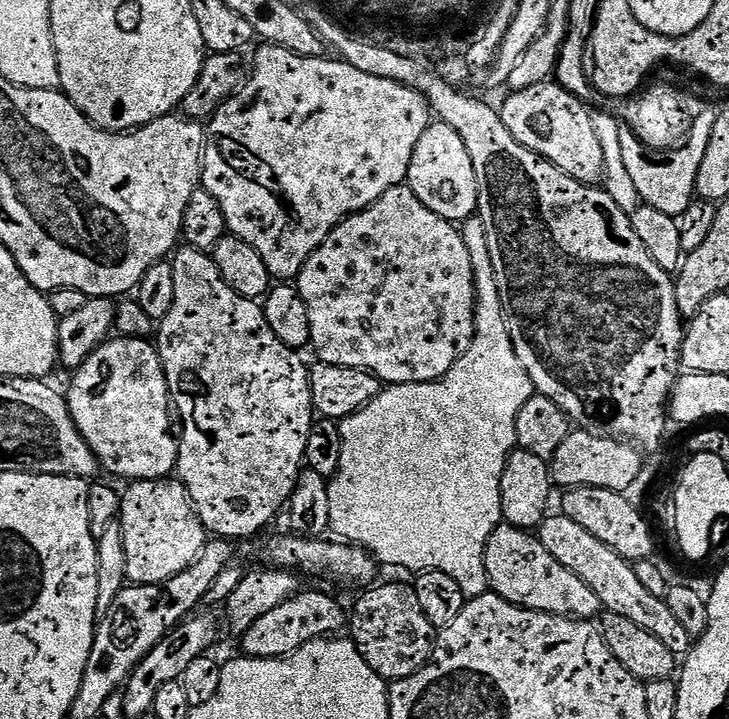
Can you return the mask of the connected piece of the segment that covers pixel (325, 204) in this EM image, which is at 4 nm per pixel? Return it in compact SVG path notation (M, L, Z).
M261 43L259 47L256 61L253 64L251 61L250 64L250 75L240 85L240 89L207 121L202 187L214 194L214 198L218 198L218 206L222 206L222 214L226 214L228 232L242 238L242 242L250 242L250 246L258 250L262 262L266 262L266 270L270 270L273 278L280 282L288 282L299 277L308 259L347 216L366 210L374 202L378 202L378 198L382 198L386 190L401 187L407 181L410 160L414 158L414 148L421 141L422 134L426 134L434 117L426 98L418 94L418 90L407 88L398 82L390 82L390 78L373 78L371 74L362 74L362 70L344 63L339 58L328 60L329 58L324 56L299 56L278 47L277 44Z

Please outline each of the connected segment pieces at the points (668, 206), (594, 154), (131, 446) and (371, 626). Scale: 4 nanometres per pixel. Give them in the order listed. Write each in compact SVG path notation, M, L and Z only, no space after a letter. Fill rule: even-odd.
M701 111L683 146L671 151L652 151L629 127L621 127L622 162L626 162L626 170L630 178L634 178L634 187L644 204L654 206L654 210L662 210L662 214L683 217L684 211L697 199L698 170L702 167L702 160L706 158L706 146L710 146L710 134L713 130L713 113Z
M549 82L530 86L521 92L512 92L509 100L504 105L499 105L498 111L502 122L506 122L506 130L522 142L534 154L546 158L554 166L558 166L570 178L574 178L583 184L599 185L604 180L604 155L602 154L602 142L598 140L598 130L594 128L593 113L588 112L589 105L577 96L570 95L558 82Z
M129 336L109 338L82 367L75 369L72 385L66 391L68 409L78 430L96 456L101 469L112 476L121 476L124 482L137 480L163 480L176 472L180 457L180 441L172 433L174 405L168 395L168 383L155 343L151 339L139 340Z
M383 584L359 593L360 601L356 609L350 612L350 638L355 642L357 650L366 658L370 670L374 670L381 678L389 682L410 678L432 658L434 651L434 629L430 618L426 618L426 610L418 603L415 587L404 584Z

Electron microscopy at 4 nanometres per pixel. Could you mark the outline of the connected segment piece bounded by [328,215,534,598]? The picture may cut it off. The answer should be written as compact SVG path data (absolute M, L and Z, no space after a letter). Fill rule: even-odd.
M479 215L471 216L469 220L463 221L462 231L464 233L464 241L466 242L466 250L470 250L470 262L474 262L474 282L476 283L476 337L470 346L470 350L466 350L466 354L462 354L462 358L458 358L458 362L454 362L454 366L440 380L431 380L428 384L394 384L385 387L378 394L378 398L374 398L374 402L370 402L370 406L366 406L362 410L358 410L352 416L347 416L345 420L339 421L340 433L344 435L344 449L342 450L342 462L340 469L336 471L336 475L331 477L328 485L328 493L330 494L330 518L332 519L331 531L337 532L341 541L349 544L355 544L357 548L365 548L367 552L371 552L376 557L381 565L388 564L391 560L416 560L417 573L421 572L441 572L442 574L450 574L450 578L454 578L458 582L458 586L462 586L465 597L471 598L474 596L482 596L489 591L488 575L486 574L486 562L484 561L484 551L486 550L486 542L490 538L490 534L504 520L504 511L502 510L502 474L506 470L506 462L509 456L512 455L517 447L516 442L516 423L518 422L518 410L522 410L522 406L526 406L526 402L534 394L532 380L526 374L526 370L522 366L522 362L518 362L518 354L514 352L514 342L510 338L510 330L508 329L508 319L504 316L504 307L502 306L502 298L498 290L498 278L494 274L494 262L490 256L490 238L486 238L486 230L484 223L480 221Z

